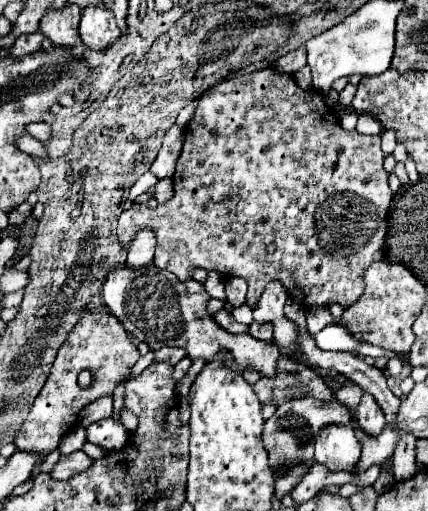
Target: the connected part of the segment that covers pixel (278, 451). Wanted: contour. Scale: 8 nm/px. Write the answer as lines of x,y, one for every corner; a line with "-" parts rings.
312,397
286,401
284,405
276,409
276,413
268,421
264,421
262,441
264,441
264,449
268,451
270,471
278,475
300,463
312,463
314,441
320,429
330,427
330,425
348,425
348,423
350,423
350,413
338,401
332,401
332,405
326,405
324,401
316,401

